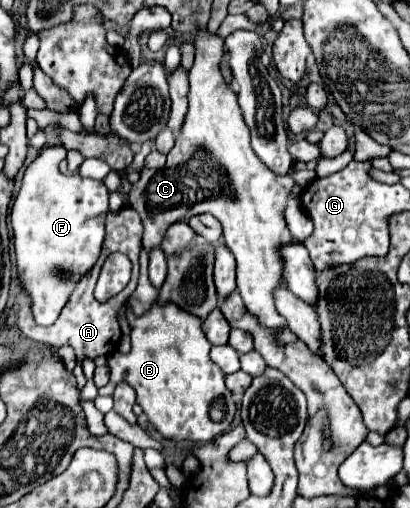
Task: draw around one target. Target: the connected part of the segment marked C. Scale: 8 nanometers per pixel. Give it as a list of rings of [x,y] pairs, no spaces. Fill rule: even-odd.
[[[210,31],[194,33],[192,45],[196,57],[188,73],[188,113],[180,135],[162,169],[144,169],[140,173],[140,181],[132,185],[128,201],[142,217],[142,245],[148,251],[160,245],[166,229],[176,221],[188,221],[200,213],[212,213],[220,219],[224,241],[238,263],[238,293],[248,313],[258,319],[258,325],[280,333],[286,329],[286,319],[276,311],[274,289],[286,289],[286,281],[282,281],[282,257],[278,257],[278,249],[286,241],[296,241],[284,217],[288,195],[296,183],[290,175],[282,177],[266,169],[250,147],[250,131],[244,125],[246,121],[242,121],[238,95],[226,85],[220,71],[224,39]],[[198,151],[206,151],[208,155],[196,155]],[[210,187],[230,187],[232,197],[220,195],[210,199]]]

